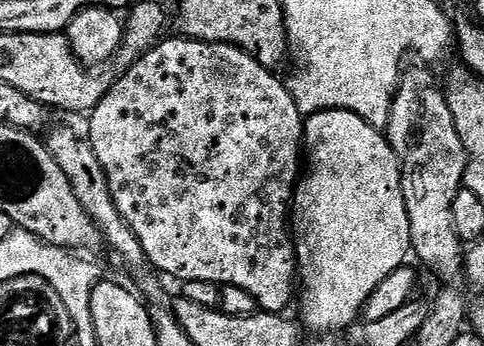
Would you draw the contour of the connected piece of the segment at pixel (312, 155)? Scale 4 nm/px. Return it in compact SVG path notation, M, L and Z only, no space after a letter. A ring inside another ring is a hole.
M328 109L322 113L310 113L304 122L303 149L308 164L310 161L313 166L309 174L307 169L298 180L291 206L291 232L297 246L299 270L299 321L306 330L345 329L348 325L358 324L375 287L379 287L391 271L406 264L410 256L409 220L401 190L401 164L389 145L388 136L351 111Z

